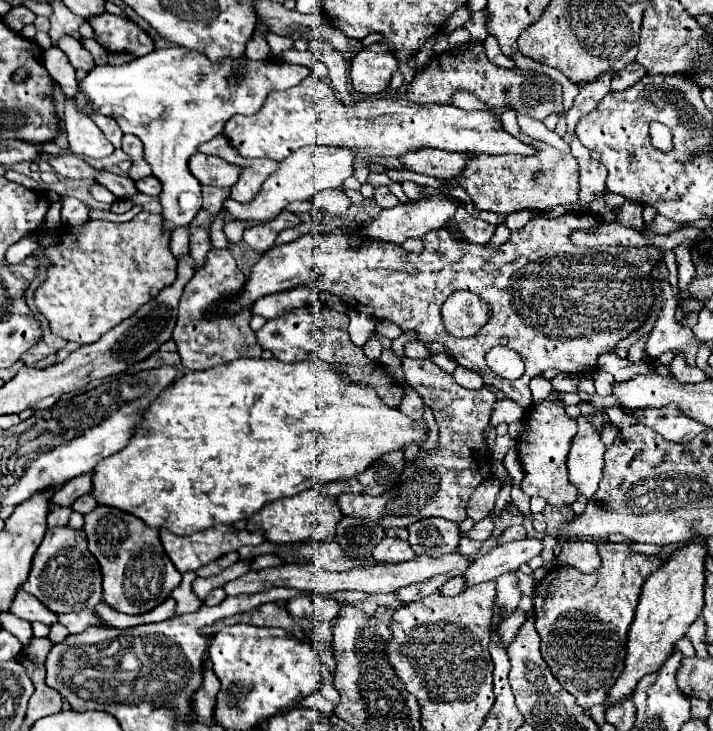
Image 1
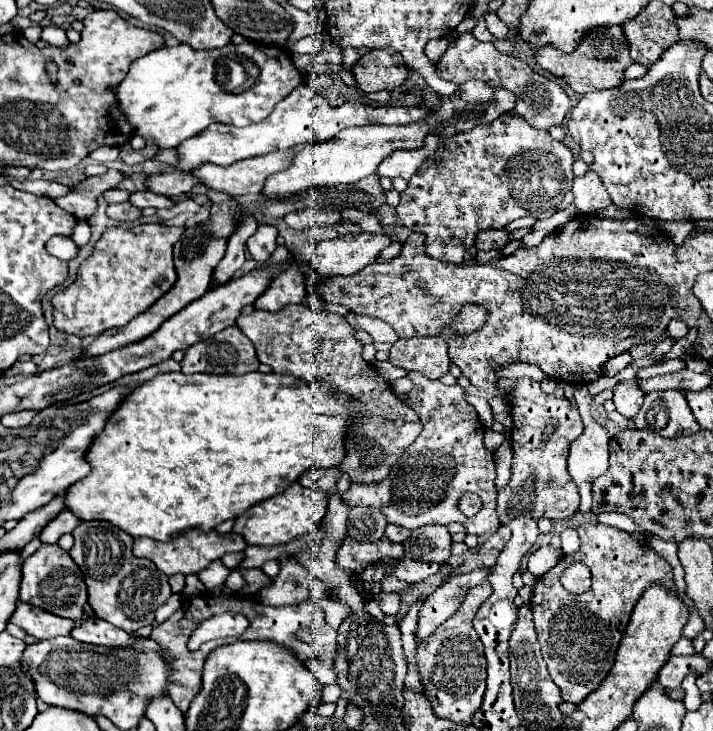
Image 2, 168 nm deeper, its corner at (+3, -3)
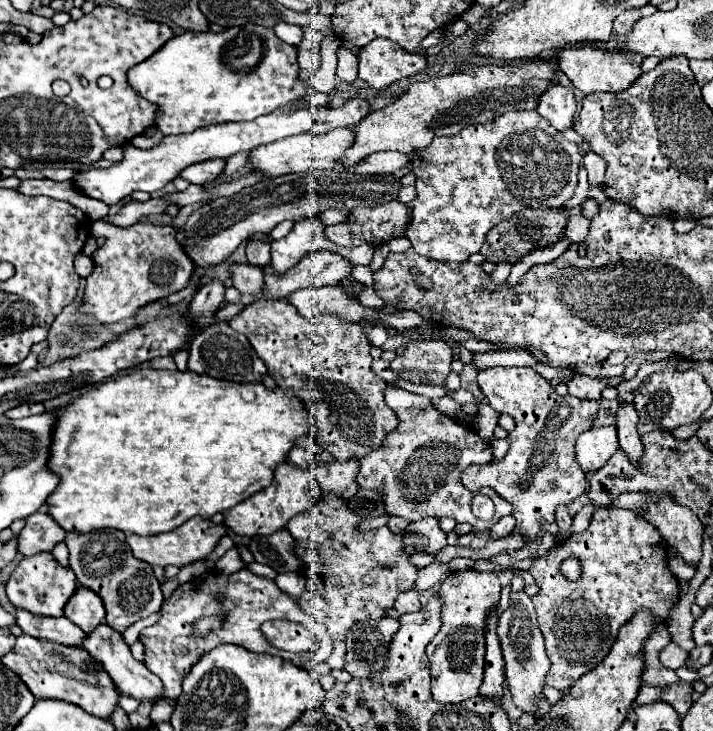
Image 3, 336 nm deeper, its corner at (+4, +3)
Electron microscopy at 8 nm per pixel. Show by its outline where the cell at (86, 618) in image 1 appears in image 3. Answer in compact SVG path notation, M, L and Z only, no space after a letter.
M101 624L101 628L95 628L91 634L87 634L83 648L89 654L97 656L97 660L103 662L103 668L115 680L119 692L125 692L125 694L129 694L129 696L133 696L137 700L153 700L153 702L157 702L161 698L161 680L157 680L157 676L153 676L153 672L149 672L145 668L145 664L137 662L131 656L129 646L123 642L121 634L113 632L113 628L109 628L107 624Z

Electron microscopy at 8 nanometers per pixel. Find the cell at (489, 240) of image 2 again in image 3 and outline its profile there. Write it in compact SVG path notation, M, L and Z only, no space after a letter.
M523 208L521 212L513 214L509 220L489 230L489 236L485 238L481 254L485 256L487 262L493 262L493 264L499 264L499 262L517 264L531 250L553 246L555 242L559 242L565 236L565 228L567 228L565 208L545 208L545 210L543 208L539 210Z

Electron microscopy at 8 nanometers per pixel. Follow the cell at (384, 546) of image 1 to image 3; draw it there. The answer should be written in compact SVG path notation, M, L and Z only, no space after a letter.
M323 494L319 502L309 506L303 514L293 516L287 524L297 544L295 552L303 564L301 572L307 580L299 606L315 622L327 626L327 632L333 638L333 654L327 658L331 668L343 668L345 636L349 628L357 620L379 620L387 616L395 598L415 586L419 572L409 554L405 554L401 536L389 532L387 526L371 532L357 532L357 518L361 516L357 516L341 496Z

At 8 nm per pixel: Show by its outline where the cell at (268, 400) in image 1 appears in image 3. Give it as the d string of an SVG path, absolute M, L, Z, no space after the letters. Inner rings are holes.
M145 368L145 370L135 370L131 374L125 374L125 376L109 378L101 386L73 398L69 404L57 408L57 422L53 428L53 440L51 440L51 448L49 448L49 454L53 454L53 456L47 464L47 468L59 476L59 486L47 498L49 516L53 516L53 520L65 532L77 532L77 534L87 534L91 530L103 530L103 528L115 528L115 530L131 532L137 536L153 536L153 534L161 534L161 532L171 532L173 528L181 526L183 522L187 522L193 516L201 516L207 520L217 512L233 508L239 500L253 496L253 492L267 488L273 480L273 472L275 472L277 464L283 462L285 456L289 454L293 440L297 440L299 436L307 436L309 432L311 432L311 414L307 412L307 408L301 408L301 404L297 404L297 400L293 400L293 396L289 396L289 392L285 392L281 388L267 390L263 384L245 384L243 386L243 384L233 384L227 380L215 380L209 376L197 376L189 370L187 372L179 372L179 370L171 372L171 370ZM245 388L251 388L255 392L255 398L251 402L243 400L243 396L241 396L241 392Z

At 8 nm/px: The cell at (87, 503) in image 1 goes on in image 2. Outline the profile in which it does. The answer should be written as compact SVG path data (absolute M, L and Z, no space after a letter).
M64 508L64 510L42 530L40 540L42 540L44 544L54 544L54 542L58 542L58 538L60 538L62 534L72 532L74 526L78 526L78 524L82 524L80 518L78 518L72 510L66 510L66 508Z

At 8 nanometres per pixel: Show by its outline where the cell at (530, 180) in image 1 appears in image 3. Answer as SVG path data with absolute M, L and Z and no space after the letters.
M521 110L521 112L505 112L503 116L495 118L495 120L489 120L485 124L471 124L467 128L463 128L459 134L455 136L437 136L433 140L433 144L429 144L429 148L421 150L421 152L415 152L413 154L413 174L417 178L415 182L415 188L417 188L417 196L415 200L409 204L411 208L411 224L405 232L405 236L411 240L411 246L415 248L417 254L421 256L427 256L427 258L433 258L433 260L447 260L447 262L465 262L471 254L479 252L483 242L485 242L485 234L497 226L501 220L507 220L511 214L523 210L523 208L561 208L561 204L565 204L571 196L573 196L573 190L577 186L577 172L579 172L579 166L581 166L581 150L575 142L569 142L561 136L561 132L557 132L537 110Z

